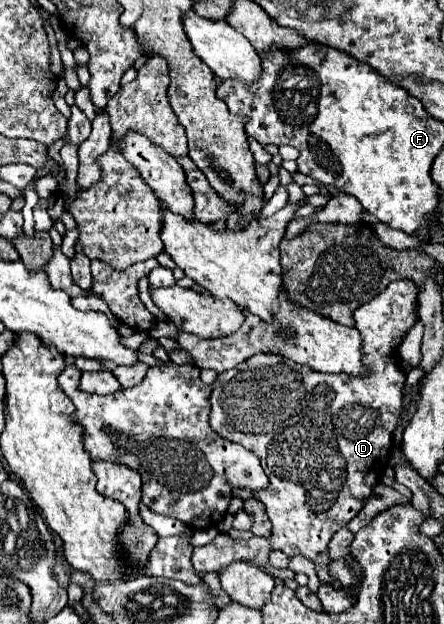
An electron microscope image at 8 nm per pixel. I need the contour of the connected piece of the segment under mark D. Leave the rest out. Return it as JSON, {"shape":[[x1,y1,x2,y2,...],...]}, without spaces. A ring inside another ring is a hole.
{"shape":[[407,279,391,283,377,299,365,303,365,307,359,307,355,317,355,327,359,329,363,337,363,351,365,351,365,363,375,365,371,369,369,377,351,377,341,373,319,373,309,369,307,365,299,365,291,359,285,359,283,355,275,353,259,353,243,361,239,367,233,367,225,373,219,373,213,381,211,391,211,417,209,423,213,431,217,431,221,437,225,437,231,443,243,445,251,453,255,453,261,463,267,469,269,487,259,493,251,493,245,489,233,491,233,497,241,499,259,499,263,505,267,505,269,519,273,523,273,535,271,537,253,536,249,540,231,539,228,533,219,532,217,537,203,547,195,547,193,551,193,567,197,575,205,573,221,573,227,565,233,562,244,561,259,565,266,573,282,581,293,579,295,573,283,572,269,565,267,557,271,549,281,549,289,557,301,553,309,557,315,563,317,575,323,583,331,583,335,587,341,587,337,581,329,577,329,553,327,545,335,531,345,527,357,511,361,511,365,499,369,497,373,485,381,479,383,467,387,463,389,451,393,447,393,431,395,431,402,409,402,391,406,381,406,375,400,370,397,343,405,337,407,329,415,323,415,305,417,305,417,287,415,283,409,283]]}

